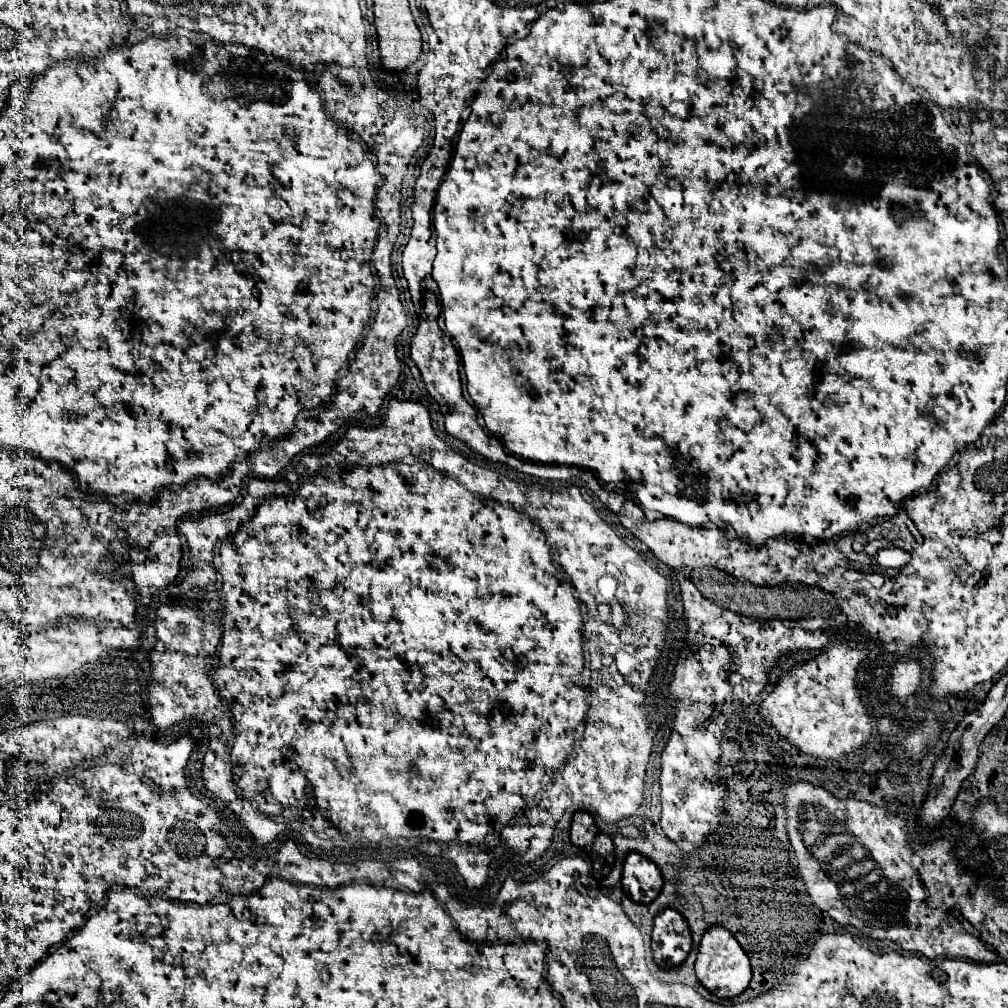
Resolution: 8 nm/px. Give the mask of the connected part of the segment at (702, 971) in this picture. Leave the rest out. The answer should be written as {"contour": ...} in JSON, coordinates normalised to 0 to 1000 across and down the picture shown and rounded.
{"contour":[[[706,919],[698,927],[694,944],[690,950],[690,968],[694,976],[712,990],[728,990],[728,988],[734,988],[742,980],[744,970],[746,970],[744,952],[740,944],[734,940],[734,937],[730,935],[730,931],[716,919]]]}

